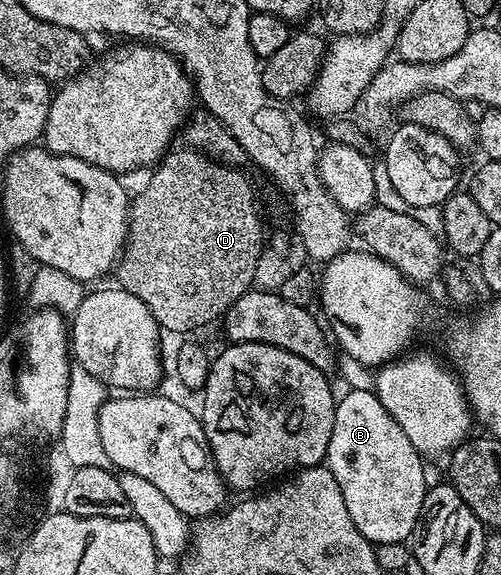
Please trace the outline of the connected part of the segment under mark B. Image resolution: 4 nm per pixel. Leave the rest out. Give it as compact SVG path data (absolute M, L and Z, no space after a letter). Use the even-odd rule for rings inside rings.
M347 389L345 393L334 404L332 440L328 440L324 465L340 484L352 524L369 542L375 547L406 542L414 533L428 489L427 463L374 390Z

